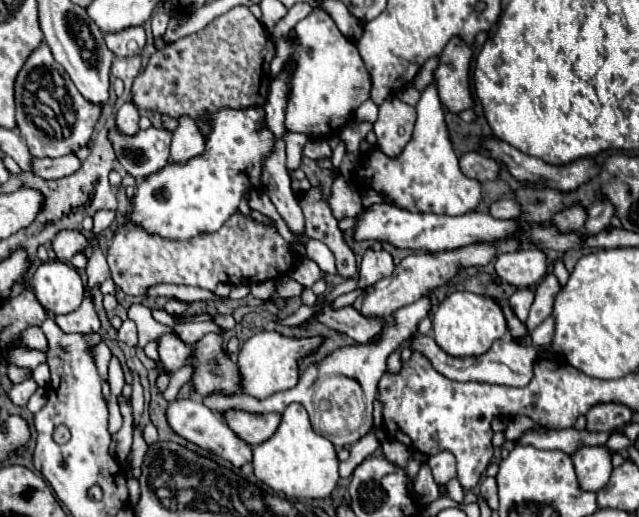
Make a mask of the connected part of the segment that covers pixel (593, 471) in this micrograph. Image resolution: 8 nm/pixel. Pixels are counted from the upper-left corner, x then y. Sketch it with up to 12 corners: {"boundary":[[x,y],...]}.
{"boundary":[[606,445],[582,447],[574,457],[584,491],[600,491],[612,473]]}

